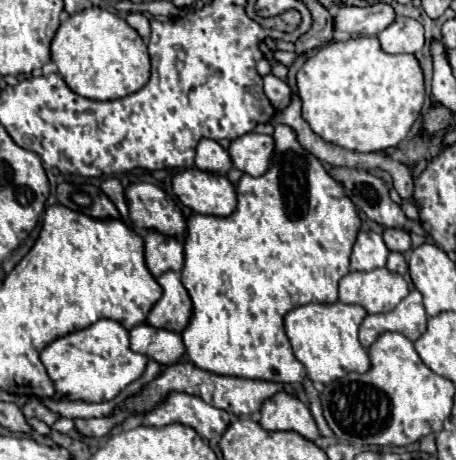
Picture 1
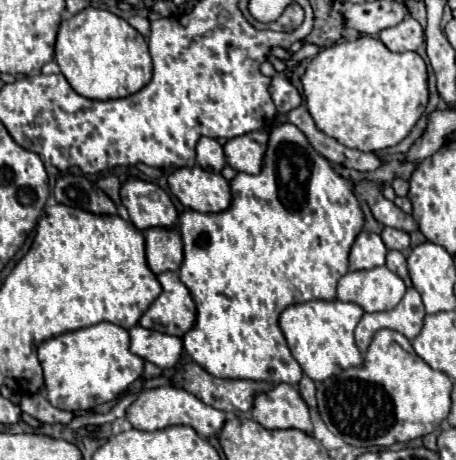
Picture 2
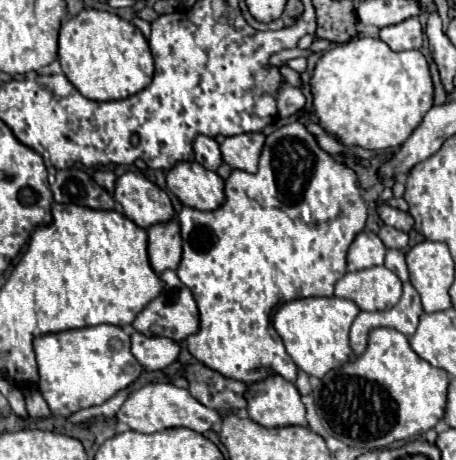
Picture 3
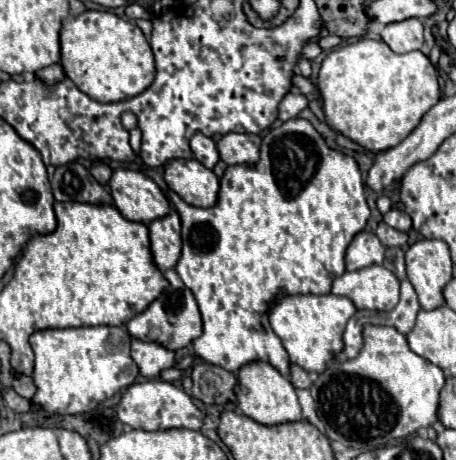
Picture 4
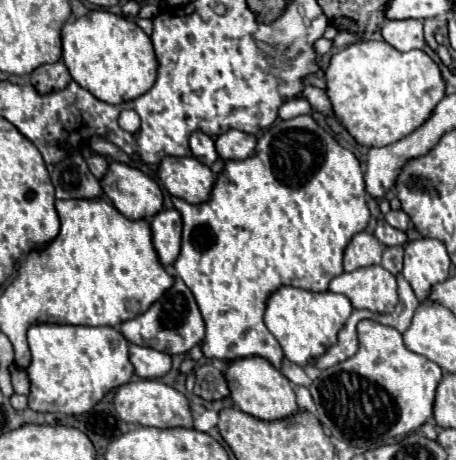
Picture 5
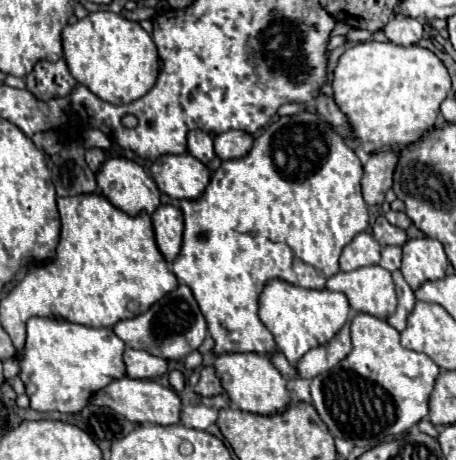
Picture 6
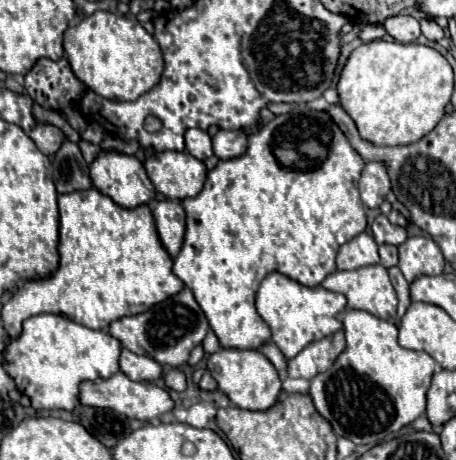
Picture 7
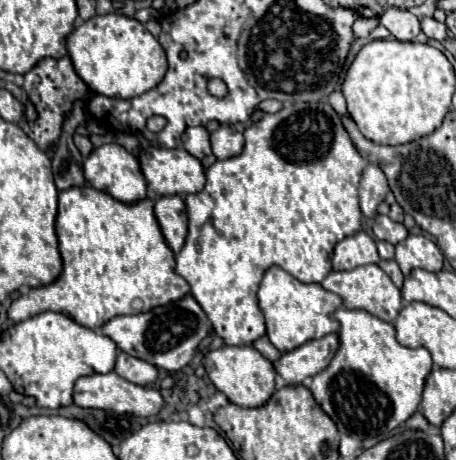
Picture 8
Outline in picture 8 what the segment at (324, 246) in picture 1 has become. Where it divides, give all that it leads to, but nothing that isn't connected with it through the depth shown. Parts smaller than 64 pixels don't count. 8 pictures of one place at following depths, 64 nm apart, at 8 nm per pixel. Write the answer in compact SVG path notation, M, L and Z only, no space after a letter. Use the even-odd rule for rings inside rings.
M326 102L314 104L314 108L310 104L286 104L280 112L264 114L260 122L248 126L244 136L246 136L246 146L244 146L242 154L238 154L234 158L228 158L228 160L216 160L206 170L206 186L200 192L196 192L196 194L188 194L186 196L184 202L186 202L186 210L188 210L188 236L186 236L184 248L176 254L176 268L174 268L190 284L190 292L196 298L196 302L202 306L202 310L206 312L208 320L212 322L214 332L228 346L250 346L258 338L266 336L266 324L264 324L262 312L258 308L256 292L258 292L258 286L260 286L260 280L262 280L264 272L270 266L280 266L282 270L286 270L288 274L292 274L296 280L300 280L304 284L314 284L314 282L318 284L318 282L324 280L324 276L328 276L332 272L334 246L340 240L344 240L348 236L354 236L356 232L362 230L362 210L360 210L360 204L358 204L358 182L360 182L364 166L368 164L356 152L348 132L340 124L338 114Z

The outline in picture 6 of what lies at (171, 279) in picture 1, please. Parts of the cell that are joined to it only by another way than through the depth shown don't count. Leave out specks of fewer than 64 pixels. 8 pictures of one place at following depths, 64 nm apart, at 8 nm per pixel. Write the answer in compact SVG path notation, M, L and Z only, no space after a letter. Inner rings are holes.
M180 284L176 290L166 294L162 300L158 300L148 312L134 316L130 320L122 320L112 330L130 348L140 348L140 350L152 352L154 356L166 358L166 360L180 360L186 354L194 352L204 342L206 320L200 312L190 288L186 284Z

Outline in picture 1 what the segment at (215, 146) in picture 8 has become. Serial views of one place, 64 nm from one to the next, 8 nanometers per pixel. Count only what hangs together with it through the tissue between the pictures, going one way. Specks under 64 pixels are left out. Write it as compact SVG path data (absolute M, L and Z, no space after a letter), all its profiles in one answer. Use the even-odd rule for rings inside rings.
M248 132L232 140L228 148L232 162L238 170L250 176L262 176L270 170L274 158L274 138L266 134Z

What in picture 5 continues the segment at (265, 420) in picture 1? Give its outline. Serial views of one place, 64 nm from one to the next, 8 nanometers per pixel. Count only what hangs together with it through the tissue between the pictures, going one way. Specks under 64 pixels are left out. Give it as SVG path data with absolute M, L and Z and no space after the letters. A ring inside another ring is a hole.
M250 356L250 358L240 358L228 364L228 368L224 370L226 378L228 378L228 388L230 388L230 398L234 400L234 404L258 418L258 420L282 420L288 416L294 416L298 412L298 404L296 404L296 394L294 394L294 386L290 384L290 380L276 370L268 360L260 358L260 356Z

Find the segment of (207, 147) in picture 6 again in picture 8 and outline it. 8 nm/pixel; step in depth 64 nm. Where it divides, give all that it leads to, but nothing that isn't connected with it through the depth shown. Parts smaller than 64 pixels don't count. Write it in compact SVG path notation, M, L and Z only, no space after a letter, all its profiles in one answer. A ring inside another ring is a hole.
M202 126L188 128L184 132L184 136L182 136L182 146L184 146L184 150L188 150L198 160L212 154L212 150L210 150L210 134Z

